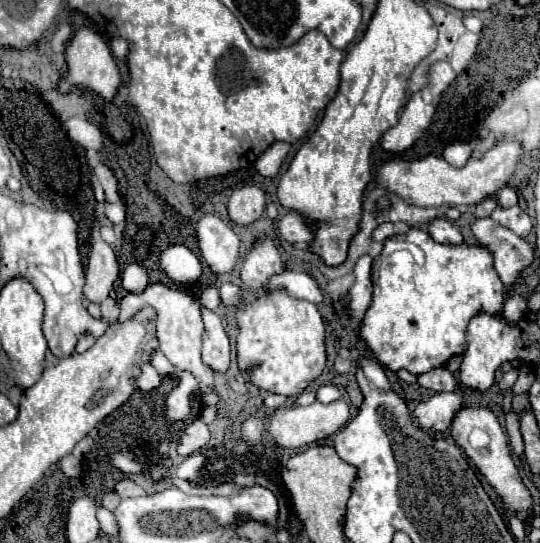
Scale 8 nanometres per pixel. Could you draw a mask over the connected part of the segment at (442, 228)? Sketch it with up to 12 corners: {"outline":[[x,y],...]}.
{"outline":[[434,219],[428,233],[438,243],[462,243],[448,219]]}

